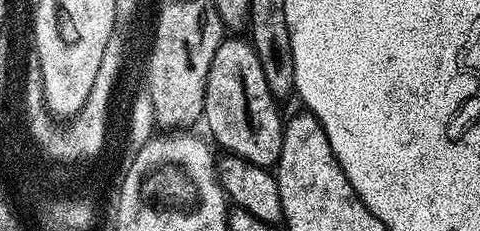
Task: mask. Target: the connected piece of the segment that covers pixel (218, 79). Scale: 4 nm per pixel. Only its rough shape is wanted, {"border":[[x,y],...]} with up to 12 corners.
{"border":[[221,42],[207,75],[208,136],[264,169],[285,134],[259,55]]}

